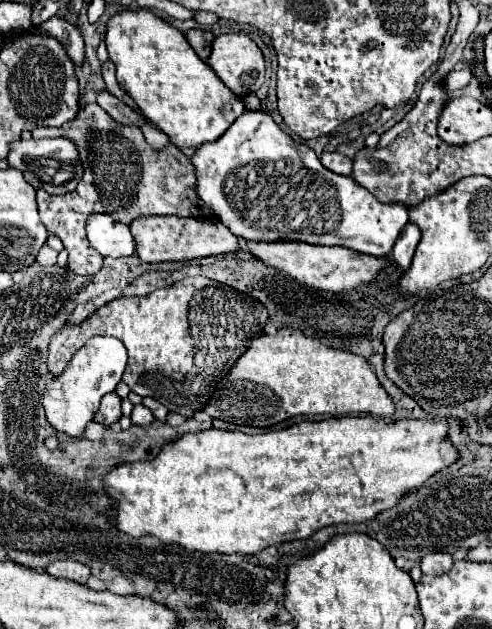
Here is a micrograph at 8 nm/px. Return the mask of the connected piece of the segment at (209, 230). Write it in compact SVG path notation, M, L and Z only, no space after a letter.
M139 217L131 223L131 233L137 243L137 255L139 259L147 263L159 263L159 261L189 261L199 257L217 257L225 253L237 253L239 241L237 237L215 219L183 219L183 217Z

